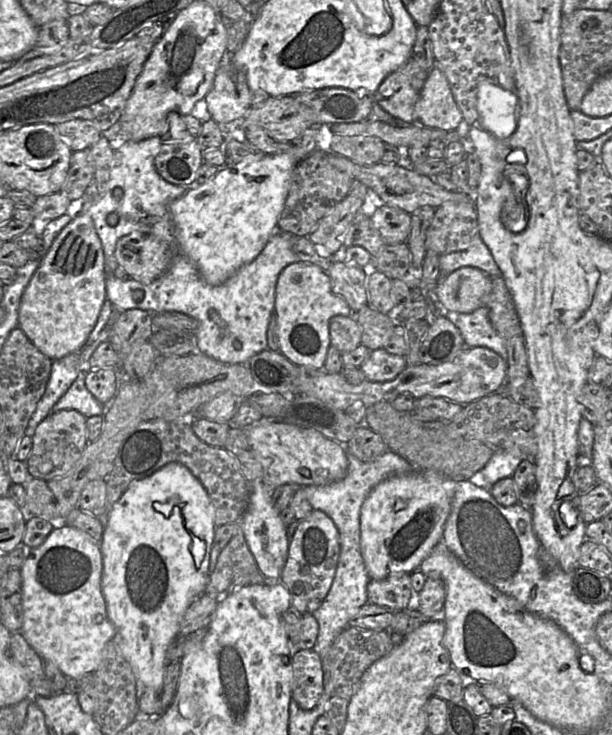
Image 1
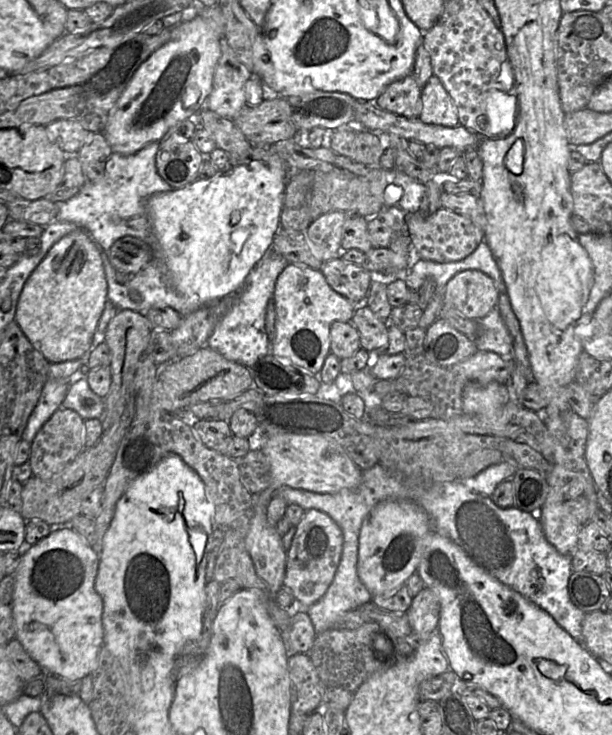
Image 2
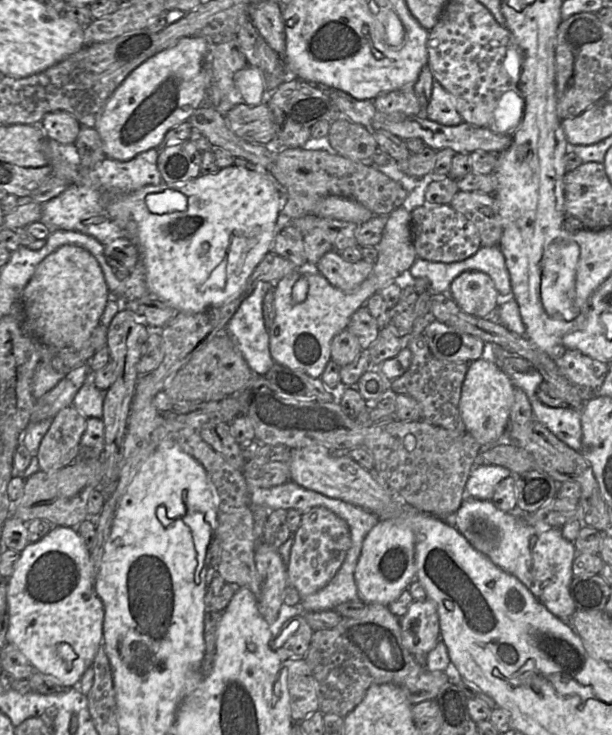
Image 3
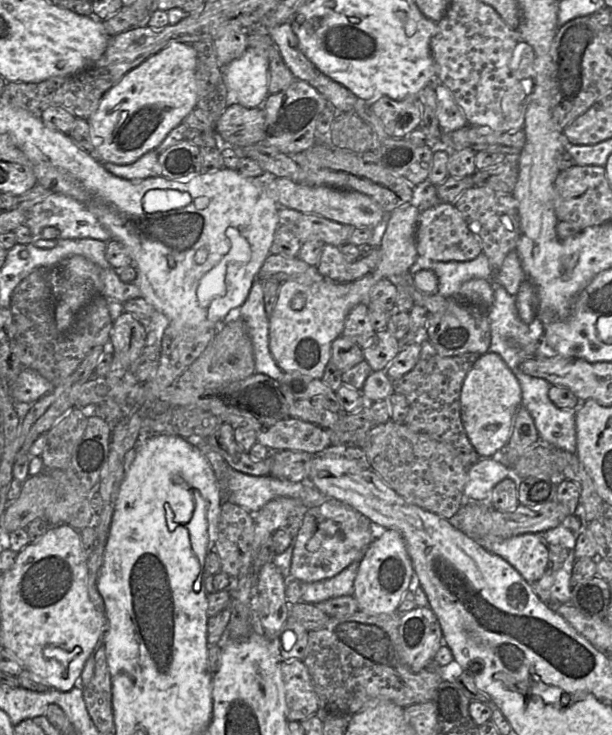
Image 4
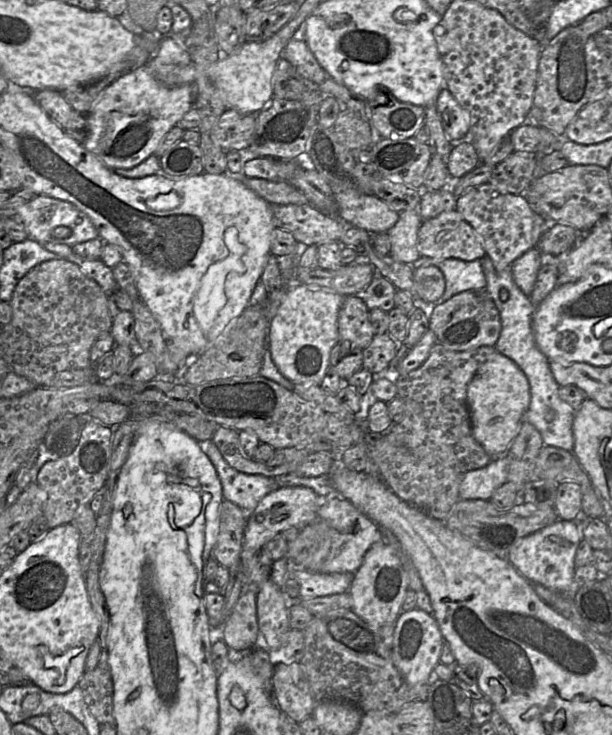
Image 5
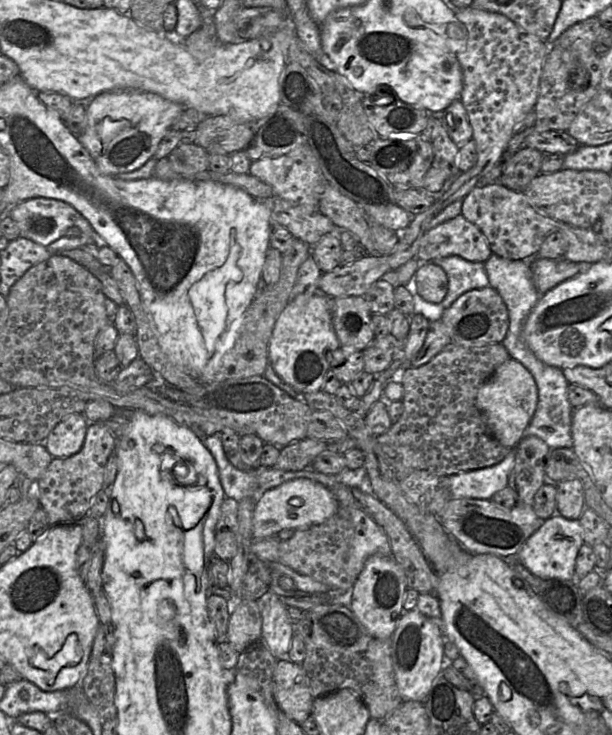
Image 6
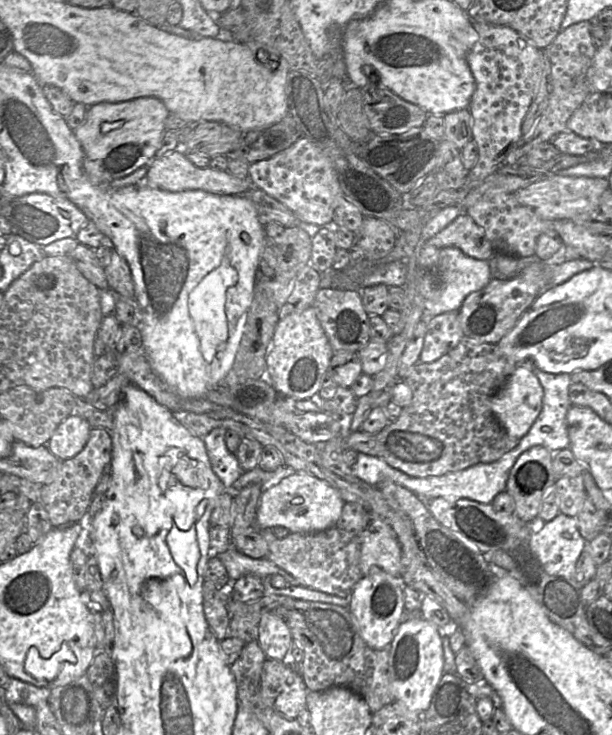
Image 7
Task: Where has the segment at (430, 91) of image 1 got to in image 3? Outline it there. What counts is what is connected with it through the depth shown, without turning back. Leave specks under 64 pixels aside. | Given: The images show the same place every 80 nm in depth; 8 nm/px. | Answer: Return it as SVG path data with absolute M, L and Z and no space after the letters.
M435 79L431 99L425 110L425 116L446 126L456 126L463 121L451 94Z

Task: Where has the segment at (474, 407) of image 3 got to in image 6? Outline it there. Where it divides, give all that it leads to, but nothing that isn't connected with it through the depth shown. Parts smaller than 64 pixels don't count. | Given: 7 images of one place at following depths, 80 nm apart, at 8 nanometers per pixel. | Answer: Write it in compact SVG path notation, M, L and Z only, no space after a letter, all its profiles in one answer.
M509 358L479 389L476 402L491 435L503 446L515 449L535 413L538 389L533 375L519 361Z

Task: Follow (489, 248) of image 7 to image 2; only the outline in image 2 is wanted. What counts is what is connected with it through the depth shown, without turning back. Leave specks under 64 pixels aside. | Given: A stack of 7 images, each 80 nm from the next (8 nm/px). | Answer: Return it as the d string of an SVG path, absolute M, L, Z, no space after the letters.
M441 207L427 218L423 218L418 211L406 213L405 233L411 245L413 257L435 262L452 262L464 259L484 240L484 232L469 218L445 207Z

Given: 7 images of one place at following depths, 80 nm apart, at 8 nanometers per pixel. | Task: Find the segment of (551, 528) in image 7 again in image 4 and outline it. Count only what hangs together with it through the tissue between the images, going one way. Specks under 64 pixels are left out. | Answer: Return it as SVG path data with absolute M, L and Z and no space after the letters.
M561 524L544 532L526 533L510 538L488 537L479 544L514 566L542 601L568 604L572 600L576 541L575 533Z

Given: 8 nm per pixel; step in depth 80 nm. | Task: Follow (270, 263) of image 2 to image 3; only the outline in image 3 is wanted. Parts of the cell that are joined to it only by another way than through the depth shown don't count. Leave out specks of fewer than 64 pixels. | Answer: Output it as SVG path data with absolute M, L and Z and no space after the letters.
M260 281L239 305L225 330L253 374L264 376L275 363L269 349L269 333L263 318L265 294L274 283Z

